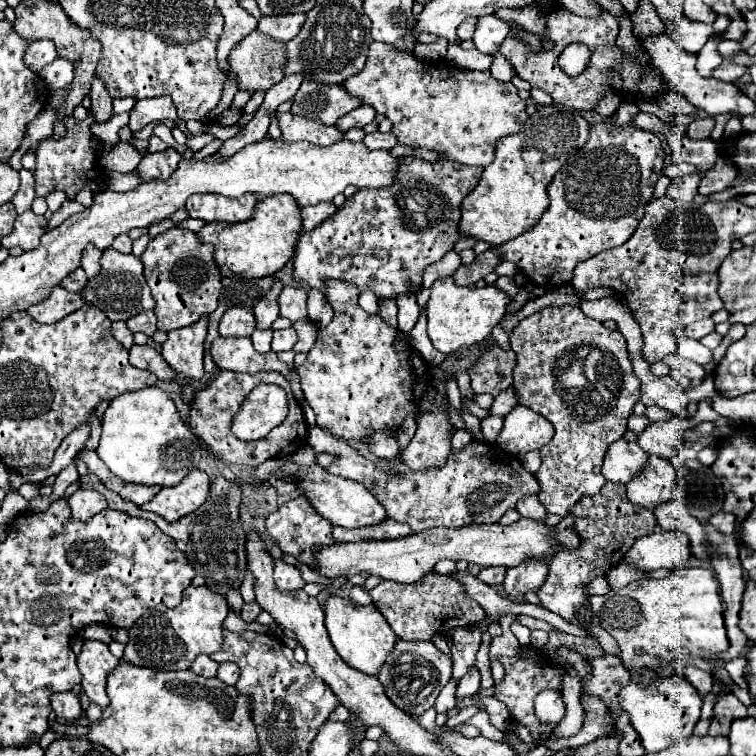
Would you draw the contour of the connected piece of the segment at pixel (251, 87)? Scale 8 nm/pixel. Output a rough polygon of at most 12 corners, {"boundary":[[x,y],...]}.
{"boundary":[[252,31],[228,57],[240,91],[282,81],[284,43]]}

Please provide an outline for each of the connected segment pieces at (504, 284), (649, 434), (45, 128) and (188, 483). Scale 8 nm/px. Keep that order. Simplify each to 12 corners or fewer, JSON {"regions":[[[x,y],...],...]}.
{"regions":[[[498,277],[492,283],[496,289],[514,297],[518,285],[512,277]],[[672,417],[650,423],[638,445],[662,459],[682,449],[682,433],[694,419]],[[53,107],[29,123],[26,135],[9,164],[19,171],[21,158],[33,143],[50,137],[57,120]],[[194,469],[142,509],[174,521],[206,501],[210,477]]]}

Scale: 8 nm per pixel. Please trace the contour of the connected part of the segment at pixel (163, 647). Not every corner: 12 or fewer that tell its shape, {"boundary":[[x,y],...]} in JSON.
{"boundary":[[188,587],[134,627],[124,663],[190,669],[222,647],[228,603]]}

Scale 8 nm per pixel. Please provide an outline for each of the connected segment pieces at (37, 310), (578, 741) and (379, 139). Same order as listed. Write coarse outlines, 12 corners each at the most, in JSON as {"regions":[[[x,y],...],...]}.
{"regions":[[[54,287],[28,309],[40,323],[56,323],[84,305],[80,295]],[[582,697],[586,721],[578,735],[546,740],[553,752],[614,733],[610,713],[596,697]],[[370,133],[362,139],[368,149],[392,149],[392,133]]]}

